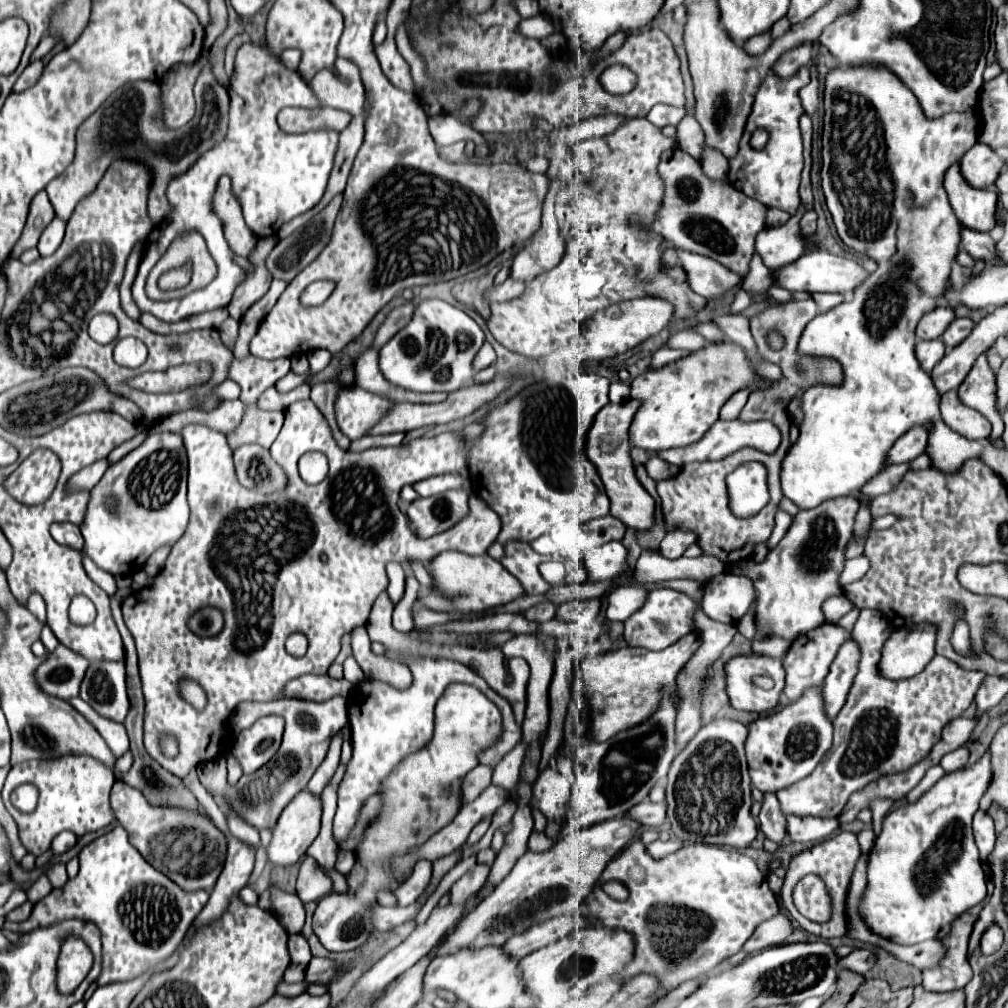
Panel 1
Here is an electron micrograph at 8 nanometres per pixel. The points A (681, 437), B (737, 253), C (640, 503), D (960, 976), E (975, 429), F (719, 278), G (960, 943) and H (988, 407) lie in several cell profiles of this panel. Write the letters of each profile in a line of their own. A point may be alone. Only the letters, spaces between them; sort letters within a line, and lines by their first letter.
A
B
C
D G
E
F
H

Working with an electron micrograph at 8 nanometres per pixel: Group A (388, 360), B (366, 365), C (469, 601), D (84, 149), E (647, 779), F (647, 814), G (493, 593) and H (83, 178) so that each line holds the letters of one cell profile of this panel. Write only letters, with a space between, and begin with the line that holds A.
A
B
C G
D H
E
F

